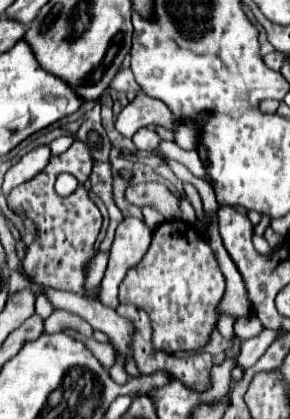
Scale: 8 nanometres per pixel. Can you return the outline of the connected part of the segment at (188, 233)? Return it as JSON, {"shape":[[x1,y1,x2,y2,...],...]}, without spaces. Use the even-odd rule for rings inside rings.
{"shape":[[174,219,174,221,164,221,154,229,152,243,146,255,138,265,128,269,120,285,118,299,122,303,132,303,150,315,152,329,154,329,154,337,152,337,154,349,166,353,178,353,178,351,196,351,210,341,210,335,218,321,218,305,224,297,224,289,226,289,226,281,222,269,216,261,214,251,210,249,210,245,206,245,204,235,194,225]]}

